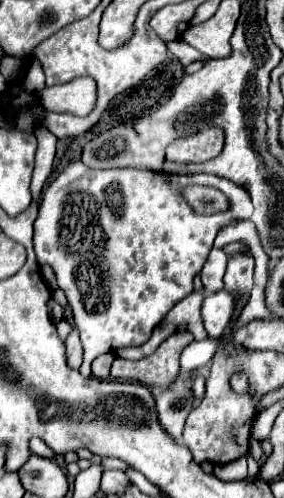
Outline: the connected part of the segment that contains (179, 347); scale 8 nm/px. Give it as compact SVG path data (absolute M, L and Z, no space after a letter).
M183 331L165 339L153 355L141 361L127 361L121 357L115 357L111 365L111 377L119 381L139 381L149 387L165 389L177 379L179 355L191 341L193 341L193 335Z

